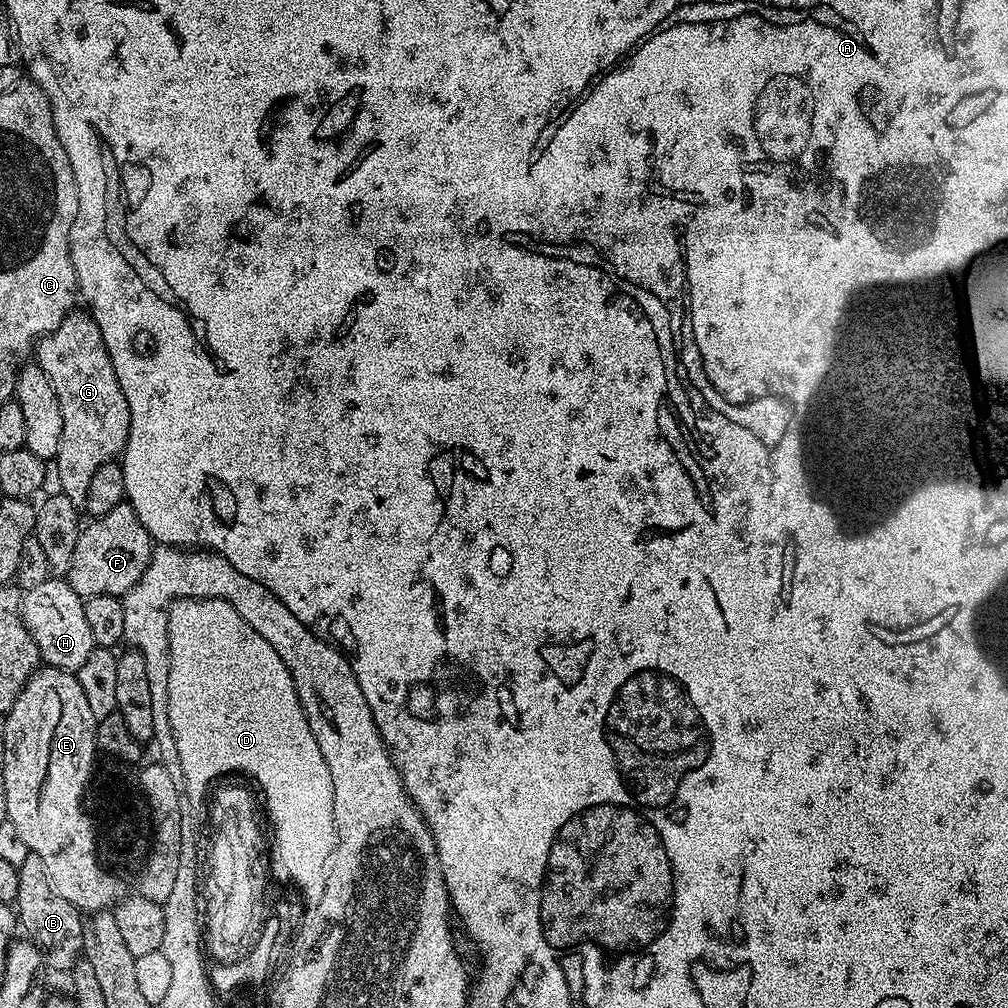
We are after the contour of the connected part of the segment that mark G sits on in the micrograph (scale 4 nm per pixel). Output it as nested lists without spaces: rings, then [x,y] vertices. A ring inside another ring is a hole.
[[[87,311],[69,312],[53,332],[41,336],[34,360],[46,370],[46,378],[50,378],[54,394],[58,394],[58,406],[62,406],[62,442],[54,461],[60,492],[77,506],[83,506],[90,478],[94,478],[98,466],[116,460],[128,441],[130,406],[126,406],[126,394],[118,386],[102,330],[98,330]]]

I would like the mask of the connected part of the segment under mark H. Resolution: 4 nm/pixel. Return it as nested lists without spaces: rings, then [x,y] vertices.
[[[49,578],[42,586],[27,589],[22,614],[26,630],[30,638],[34,638],[40,659],[47,667],[76,670],[90,658],[94,645],[86,622],[84,600],[69,586],[67,579]]]

